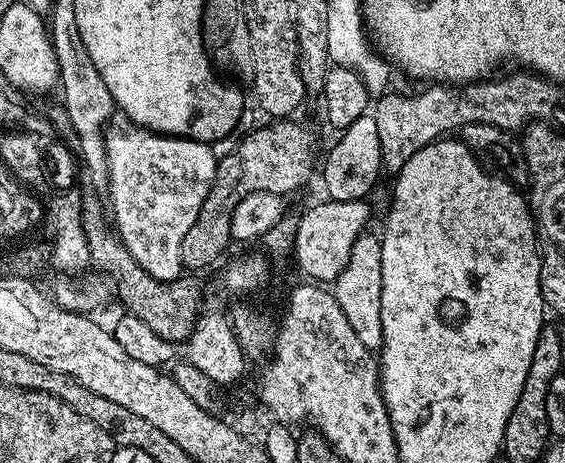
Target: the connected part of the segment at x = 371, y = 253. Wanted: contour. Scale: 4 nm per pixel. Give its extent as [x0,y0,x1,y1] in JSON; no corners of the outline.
[332,232,383,352]

